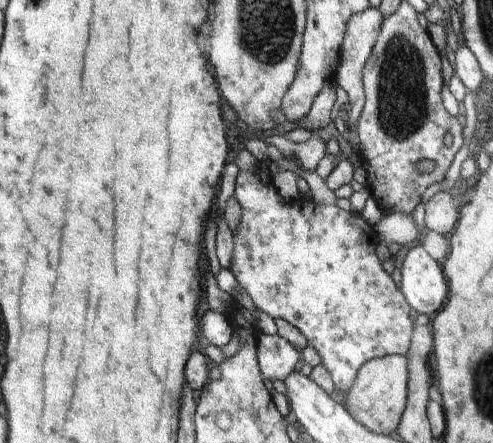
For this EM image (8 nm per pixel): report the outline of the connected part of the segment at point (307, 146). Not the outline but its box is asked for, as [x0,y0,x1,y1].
[264,131,327,172]

